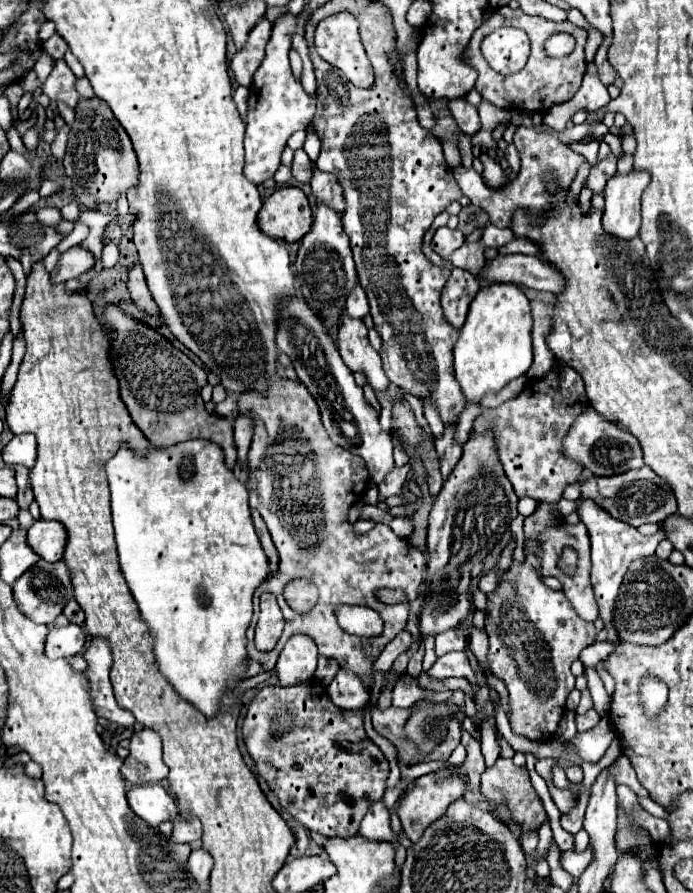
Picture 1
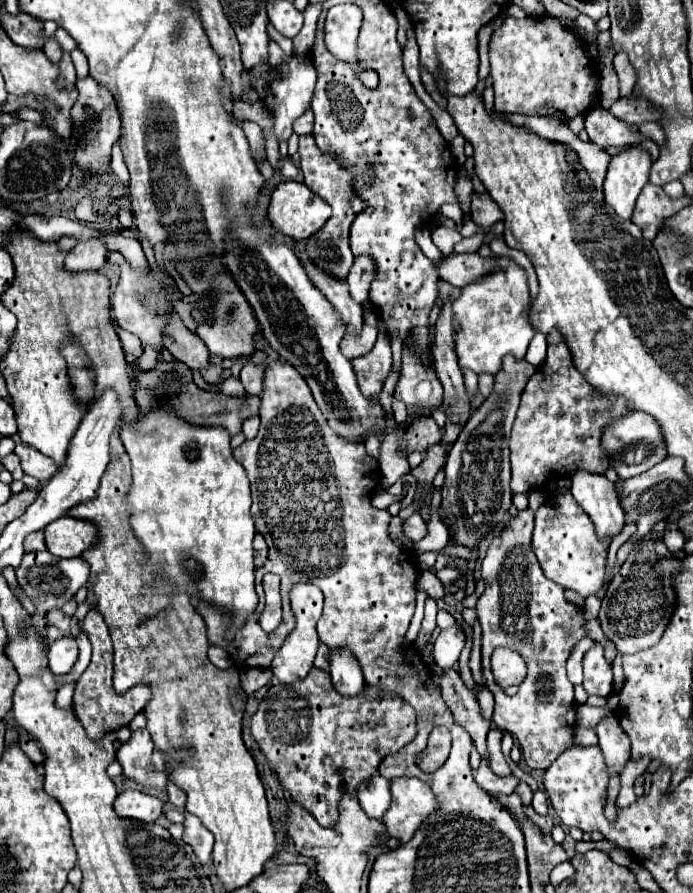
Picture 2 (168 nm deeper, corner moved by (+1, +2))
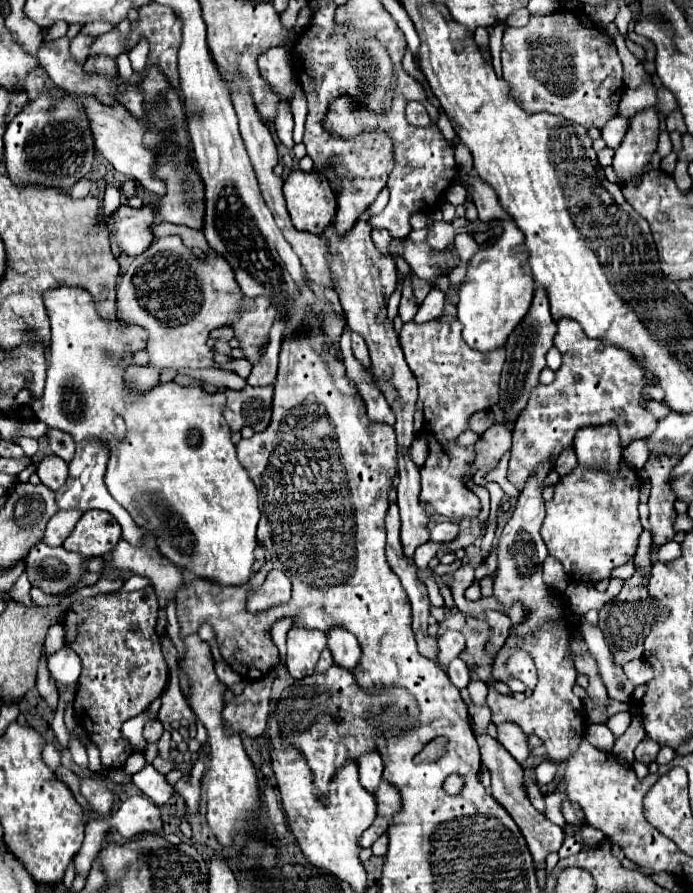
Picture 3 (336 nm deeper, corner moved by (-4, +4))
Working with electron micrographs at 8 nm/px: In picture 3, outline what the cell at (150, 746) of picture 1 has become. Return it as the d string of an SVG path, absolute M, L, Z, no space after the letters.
M149 721L145 723L145 741L147 743L157 743L163 735L163 725L161 721Z

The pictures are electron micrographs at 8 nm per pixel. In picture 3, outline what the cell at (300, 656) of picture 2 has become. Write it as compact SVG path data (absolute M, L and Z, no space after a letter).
M293 625L287 633L287 655L285 655L285 665L289 673L295 679L311 675L325 645L327 645L325 633Z

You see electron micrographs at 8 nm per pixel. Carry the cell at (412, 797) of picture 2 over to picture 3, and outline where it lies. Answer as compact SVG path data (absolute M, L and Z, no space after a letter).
M381 781L381 787L377 787L375 791L375 801L377 801L377 817L371 823L371 827L361 835L359 839L359 847L371 847L383 833L387 833L393 815L397 813L397 809L401 809L401 797L397 793L397 789L393 785L389 785L387 781Z

